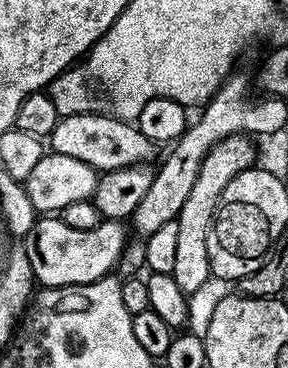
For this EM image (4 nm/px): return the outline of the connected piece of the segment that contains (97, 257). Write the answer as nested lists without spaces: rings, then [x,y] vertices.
[[[40,218],[36,225],[23,237],[22,247],[30,258],[33,277],[41,280],[44,288],[68,288],[72,284],[89,284],[95,280],[101,280],[103,276],[113,271],[116,263],[121,263],[124,249],[126,247],[126,235],[124,236],[125,225],[118,220],[101,219],[94,230],[74,230],[74,226],[66,226],[59,218]]]

